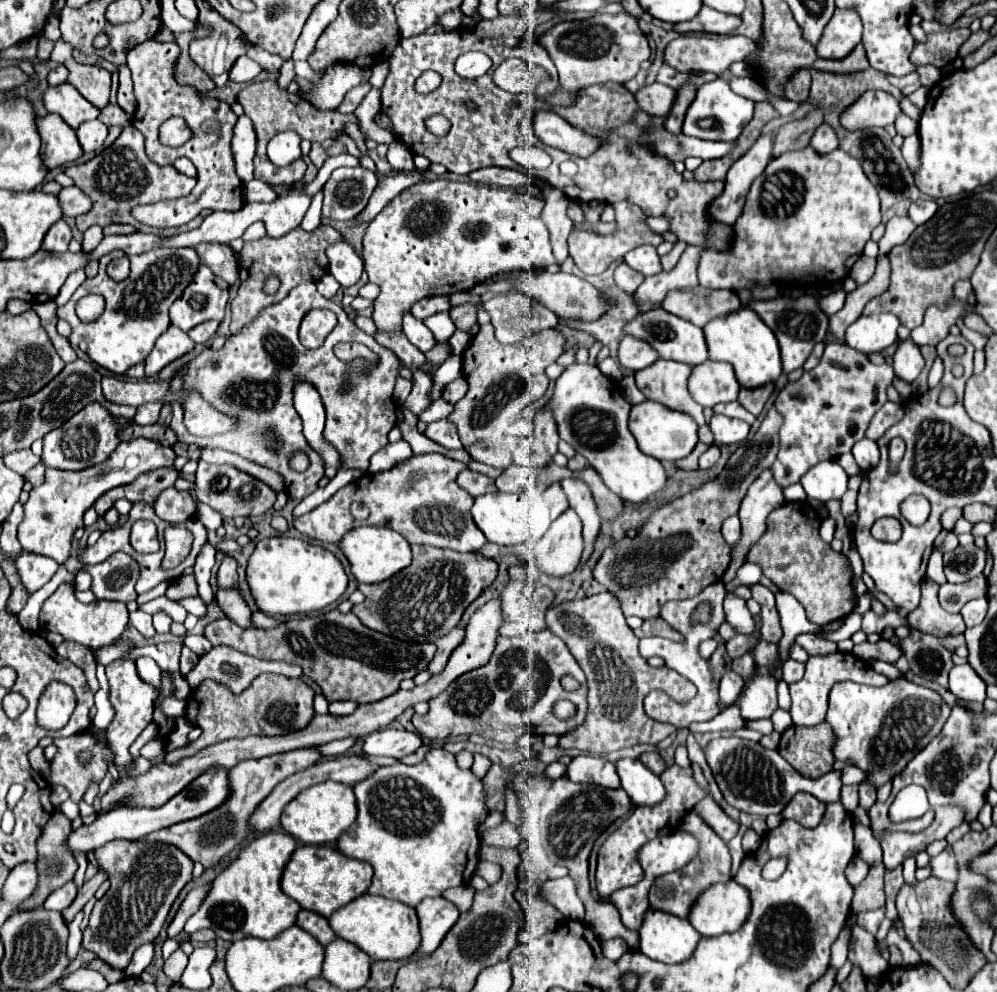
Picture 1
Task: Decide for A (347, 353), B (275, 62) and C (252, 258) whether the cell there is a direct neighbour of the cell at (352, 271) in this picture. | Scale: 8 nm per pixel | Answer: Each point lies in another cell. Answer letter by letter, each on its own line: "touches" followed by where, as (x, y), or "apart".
A: apart
B: apart
C: touches (327, 255)

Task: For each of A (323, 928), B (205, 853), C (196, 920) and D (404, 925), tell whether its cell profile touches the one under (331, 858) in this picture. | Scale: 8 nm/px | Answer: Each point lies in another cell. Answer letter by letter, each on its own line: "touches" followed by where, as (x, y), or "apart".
A: touches (315, 913)
B: apart
C: touches (281, 879)
D: touches (347, 903)

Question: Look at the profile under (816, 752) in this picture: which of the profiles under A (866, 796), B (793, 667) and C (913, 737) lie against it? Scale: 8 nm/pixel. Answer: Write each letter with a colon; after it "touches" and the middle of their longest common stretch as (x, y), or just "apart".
A: apart
B: apart
C: touches (834, 739)

